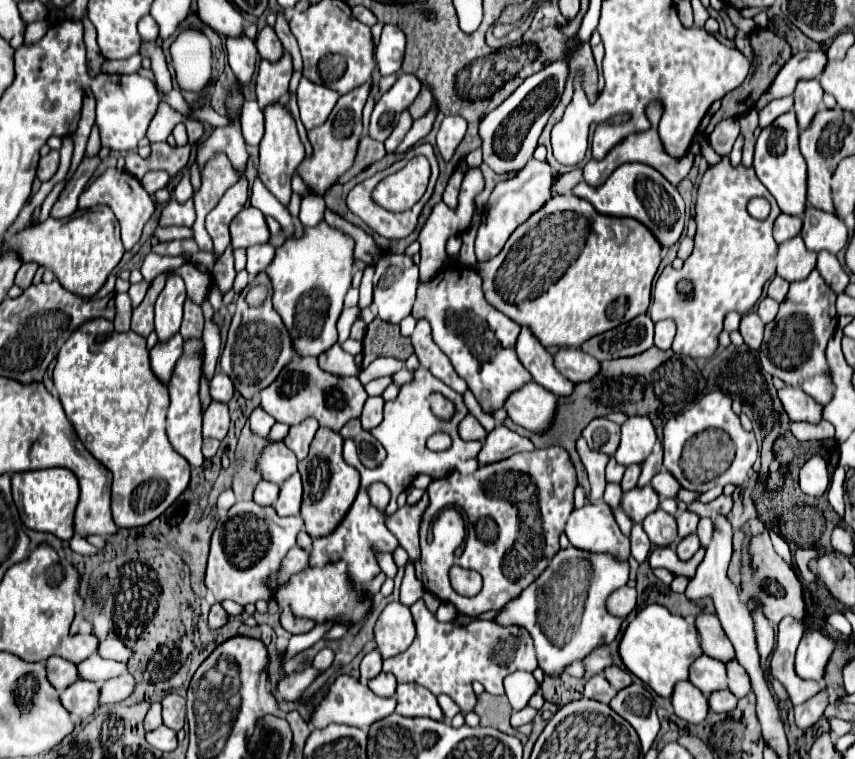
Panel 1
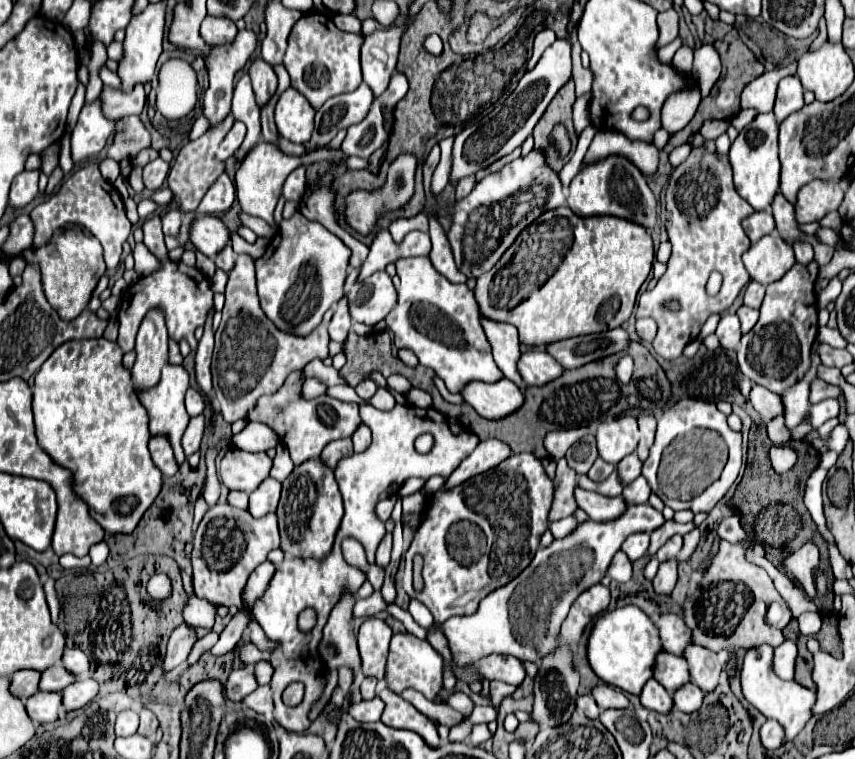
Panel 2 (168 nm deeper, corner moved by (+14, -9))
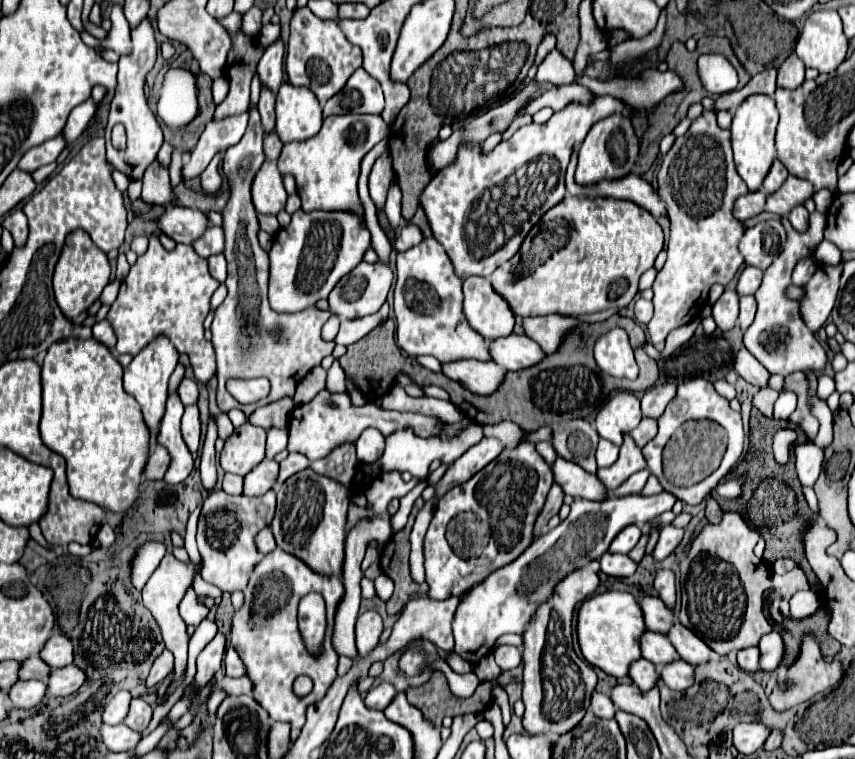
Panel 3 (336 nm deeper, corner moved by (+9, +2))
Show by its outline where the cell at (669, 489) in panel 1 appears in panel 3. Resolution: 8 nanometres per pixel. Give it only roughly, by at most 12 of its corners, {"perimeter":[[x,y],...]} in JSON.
{"perimeter":[[649,470],[635,472],[623,482],[615,496],[639,494],[647,484]]}

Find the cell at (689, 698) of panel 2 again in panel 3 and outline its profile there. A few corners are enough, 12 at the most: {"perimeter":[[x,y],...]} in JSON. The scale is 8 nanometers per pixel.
{"perimeter":[[683,660],[663,668],[661,680],[677,692],[695,684],[695,670]]}

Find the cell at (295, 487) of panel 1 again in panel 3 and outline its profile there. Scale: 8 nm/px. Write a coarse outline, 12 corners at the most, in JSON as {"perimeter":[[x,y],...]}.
{"perimeter":[[263,460],[245,476],[245,496],[263,496],[277,484],[279,464]]}

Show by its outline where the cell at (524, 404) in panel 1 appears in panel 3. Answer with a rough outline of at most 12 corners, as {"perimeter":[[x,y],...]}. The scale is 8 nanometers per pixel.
{"perimeter":[[459,360],[443,374],[479,396],[491,396],[507,370],[495,362]]}

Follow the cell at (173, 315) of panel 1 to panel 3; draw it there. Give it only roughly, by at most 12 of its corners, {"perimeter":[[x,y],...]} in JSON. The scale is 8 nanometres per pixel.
{"perimeter":[[167,336],[125,368],[123,386],[141,404],[151,444],[163,418],[179,352]]}

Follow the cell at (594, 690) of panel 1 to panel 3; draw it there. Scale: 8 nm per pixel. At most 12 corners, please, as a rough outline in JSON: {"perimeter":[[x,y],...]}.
{"perimeter":[[593,692],[591,710],[599,718],[617,712],[611,698]]}

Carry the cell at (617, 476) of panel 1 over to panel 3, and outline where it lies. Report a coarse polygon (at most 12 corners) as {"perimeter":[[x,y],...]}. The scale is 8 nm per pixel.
{"perimeter":[[599,440],[597,466],[611,466],[619,448],[607,440]]}

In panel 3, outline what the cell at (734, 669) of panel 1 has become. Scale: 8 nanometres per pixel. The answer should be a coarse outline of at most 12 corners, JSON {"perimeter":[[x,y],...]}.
{"perimeter":[[679,622],[667,638],[691,666],[719,658]]}

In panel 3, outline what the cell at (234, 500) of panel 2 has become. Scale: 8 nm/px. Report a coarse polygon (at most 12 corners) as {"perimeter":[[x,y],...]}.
{"perimeter":[[225,474],[223,490],[227,494],[243,494],[243,478]]}

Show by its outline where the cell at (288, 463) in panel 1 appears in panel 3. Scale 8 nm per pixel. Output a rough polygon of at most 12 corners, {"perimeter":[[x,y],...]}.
{"perimeter":[[245,422],[225,440],[221,468],[245,476],[265,460],[265,430]]}

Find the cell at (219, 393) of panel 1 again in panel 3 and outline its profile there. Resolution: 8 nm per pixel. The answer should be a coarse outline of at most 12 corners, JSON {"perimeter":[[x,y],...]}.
{"perimeter":[[183,378],[179,398],[185,406],[197,404],[199,386],[193,378]]}

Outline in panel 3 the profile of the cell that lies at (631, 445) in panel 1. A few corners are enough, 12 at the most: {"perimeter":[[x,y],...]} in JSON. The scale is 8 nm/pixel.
{"perimeter":[[615,394],[595,420],[599,436],[621,446],[641,422],[639,398]]}

